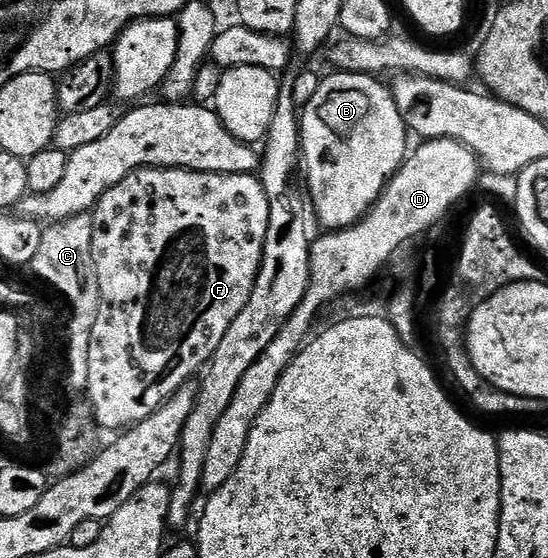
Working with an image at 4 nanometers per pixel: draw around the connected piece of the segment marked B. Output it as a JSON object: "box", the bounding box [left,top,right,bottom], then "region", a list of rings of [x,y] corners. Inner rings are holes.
{"box":[300,72,410,231],"region":[[[332,72],[321,81],[318,92],[300,115],[300,153],[302,174],[308,177],[306,194],[311,209],[320,217],[320,222],[329,231],[345,230],[359,222],[371,210],[372,205],[404,164],[410,153],[410,131],[398,112],[391,89],[380,83],[379,77],[370,74]]]}

